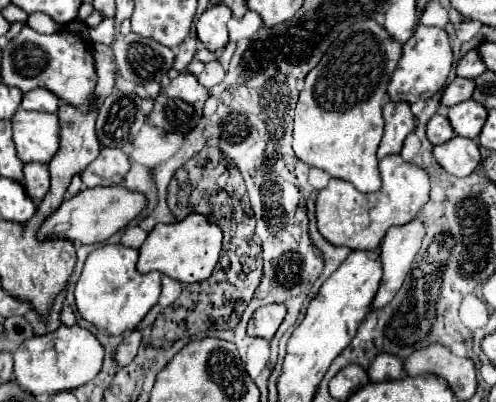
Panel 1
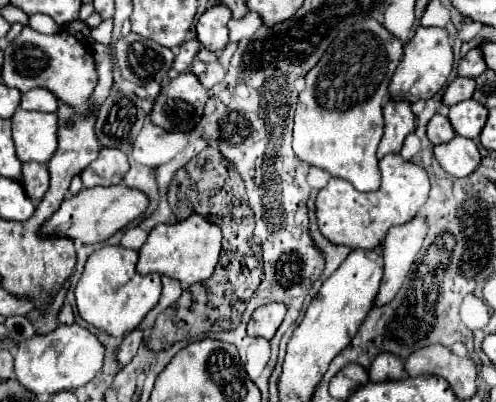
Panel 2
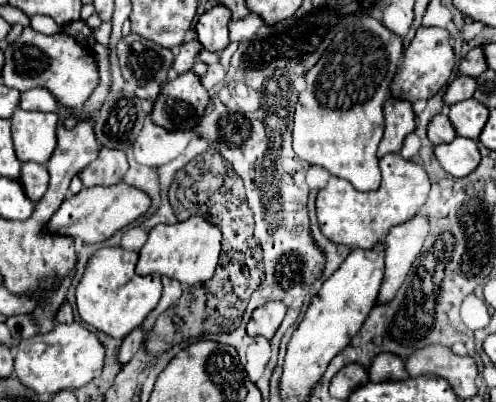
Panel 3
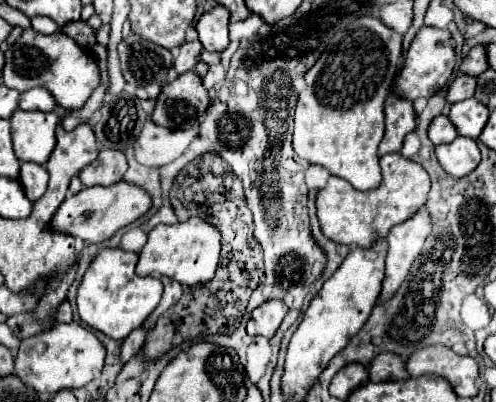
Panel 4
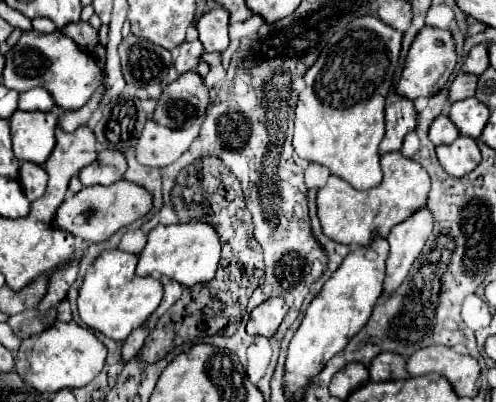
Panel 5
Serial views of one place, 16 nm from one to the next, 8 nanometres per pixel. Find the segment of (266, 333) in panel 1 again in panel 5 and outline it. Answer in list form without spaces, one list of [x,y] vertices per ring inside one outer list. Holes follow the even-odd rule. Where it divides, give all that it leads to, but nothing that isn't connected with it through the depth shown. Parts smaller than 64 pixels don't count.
[[[272,298],[272,300],[266,300],[264,304],[260,304],[258,308],[252,310],[250,314],[250,320],[248,320],[248,334],[252,336],[266,336],[266,338],[272,338],[274,332],[278,330],[280,322],[284,320],[288,312],[288,306],[282,298]]]

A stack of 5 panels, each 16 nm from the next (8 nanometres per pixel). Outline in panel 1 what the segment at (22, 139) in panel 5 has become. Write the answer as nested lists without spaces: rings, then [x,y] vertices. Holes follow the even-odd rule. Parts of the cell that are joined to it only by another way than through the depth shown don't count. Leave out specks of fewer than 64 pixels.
[[[20,108],[12,118],[14,142],[22,162],[48,164],[60,148],[60,122],[56,114]]]

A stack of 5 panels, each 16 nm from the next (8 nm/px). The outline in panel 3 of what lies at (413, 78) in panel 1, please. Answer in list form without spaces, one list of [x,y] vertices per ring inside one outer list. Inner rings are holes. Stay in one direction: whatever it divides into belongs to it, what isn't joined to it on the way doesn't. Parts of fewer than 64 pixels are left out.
[[[420,26],[408,48],[404,48],[404,58],[398,66],[398,72],[394,74],[390,92],[398,100],[408,100],[408,102],[416,102],[418,98],[428,100],[448,82],[452,68],[454,68],[454,50],[450,46],[448,30]]]

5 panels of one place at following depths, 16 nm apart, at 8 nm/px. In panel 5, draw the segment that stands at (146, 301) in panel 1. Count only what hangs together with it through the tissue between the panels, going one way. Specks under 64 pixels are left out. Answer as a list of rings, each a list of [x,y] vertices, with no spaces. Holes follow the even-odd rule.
[[[102,250],[86,272],[78,290],[78,314],[84,324],[102,332],[112,340],[124,340],[132,330],[140,328],[162,300],[162,284],[158,278],[136,276],[138,256],[122,250]]]

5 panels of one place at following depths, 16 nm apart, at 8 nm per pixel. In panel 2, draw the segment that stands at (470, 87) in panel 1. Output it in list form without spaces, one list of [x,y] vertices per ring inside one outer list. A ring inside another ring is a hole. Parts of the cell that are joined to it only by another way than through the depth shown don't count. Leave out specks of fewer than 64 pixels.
[[[454,78],[450,84],[448,84],[448,88],[446,88],[446,92],[444,92],[444,96],[442,96],[442,104],[446,104],[446,106],[454,106],[454,104],[458,104],[458,102],[462,102],[462,100],[468,100],[468,98],[472,98],[472,92],[474,92],[474,80],[466,80],[466,78]]]

